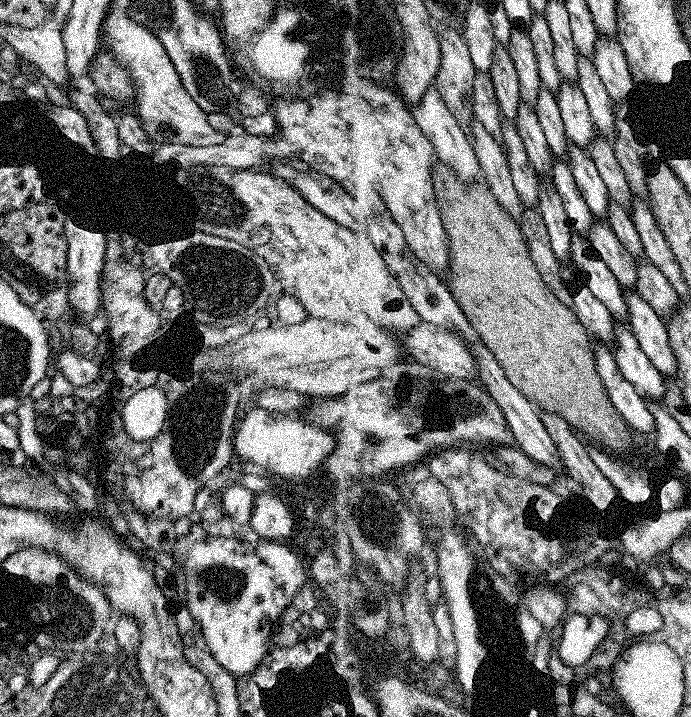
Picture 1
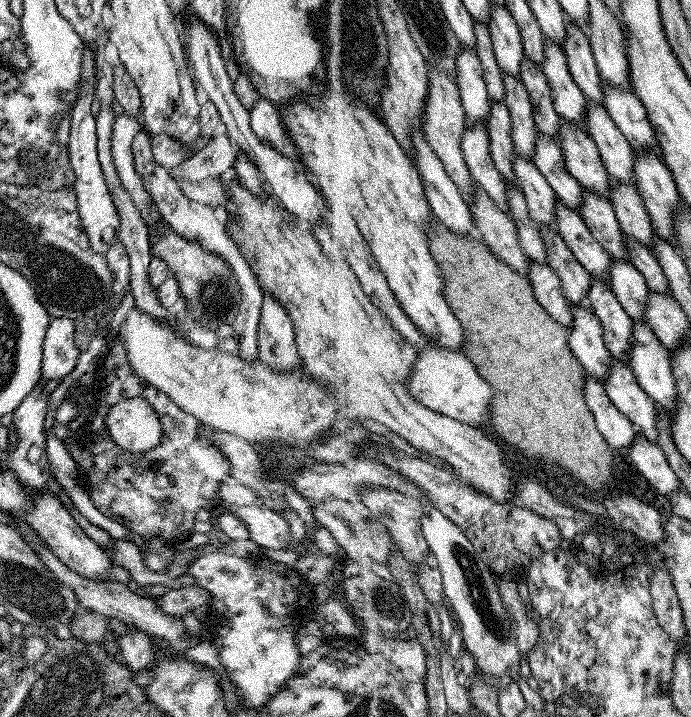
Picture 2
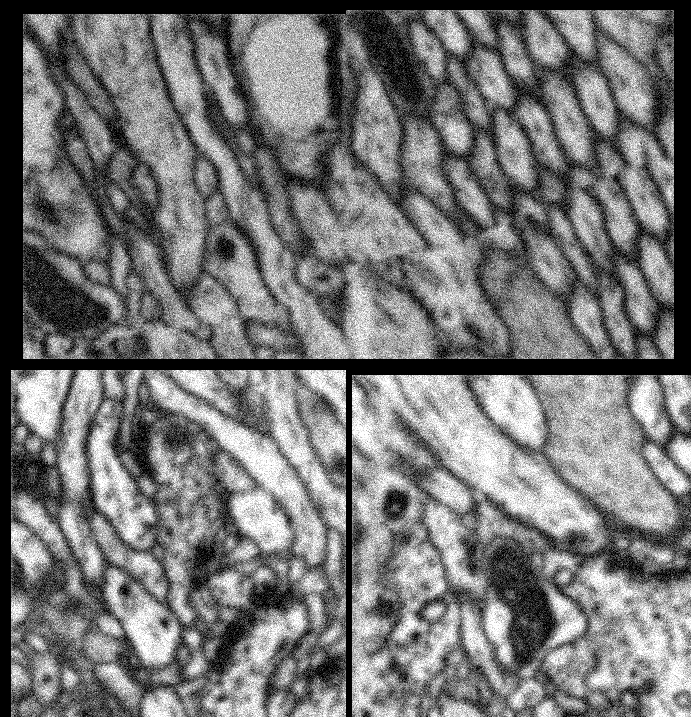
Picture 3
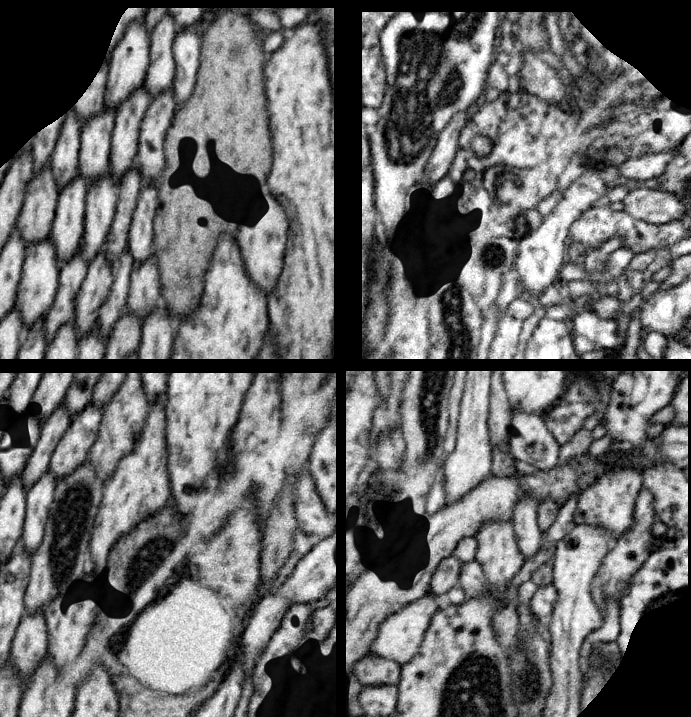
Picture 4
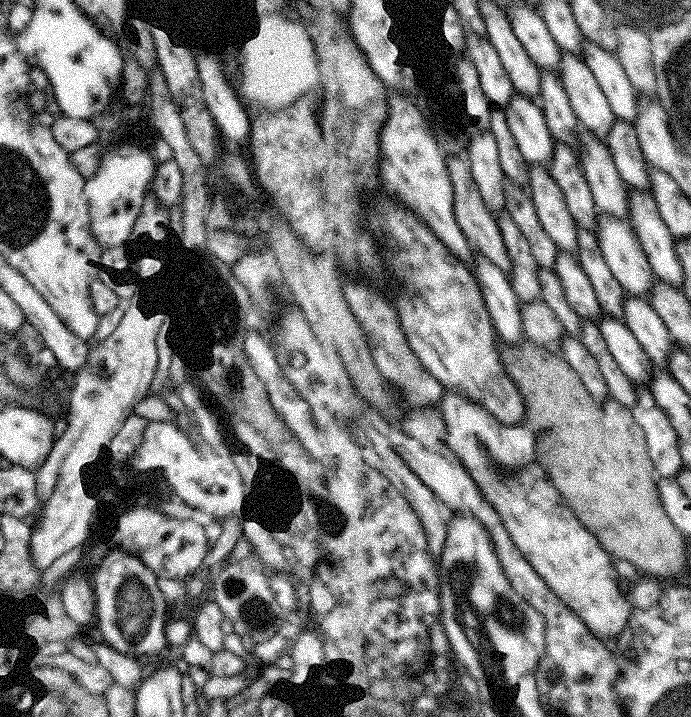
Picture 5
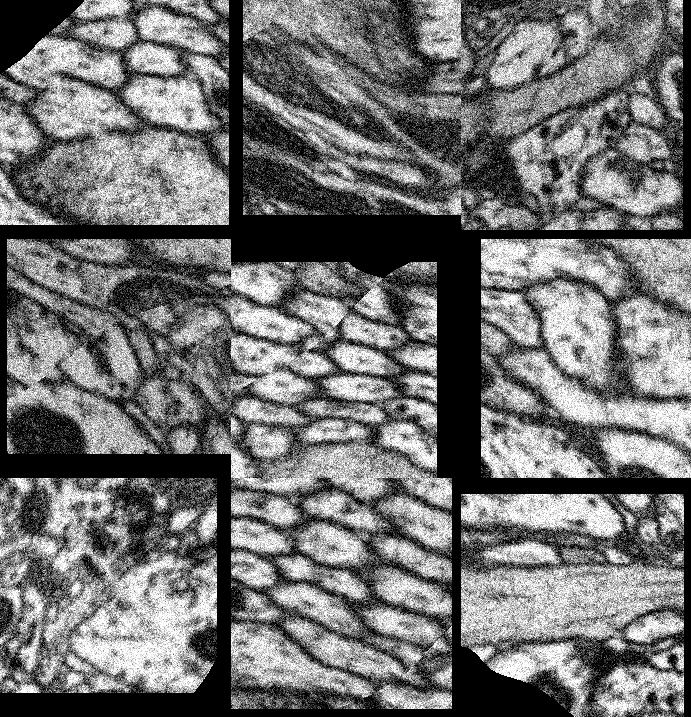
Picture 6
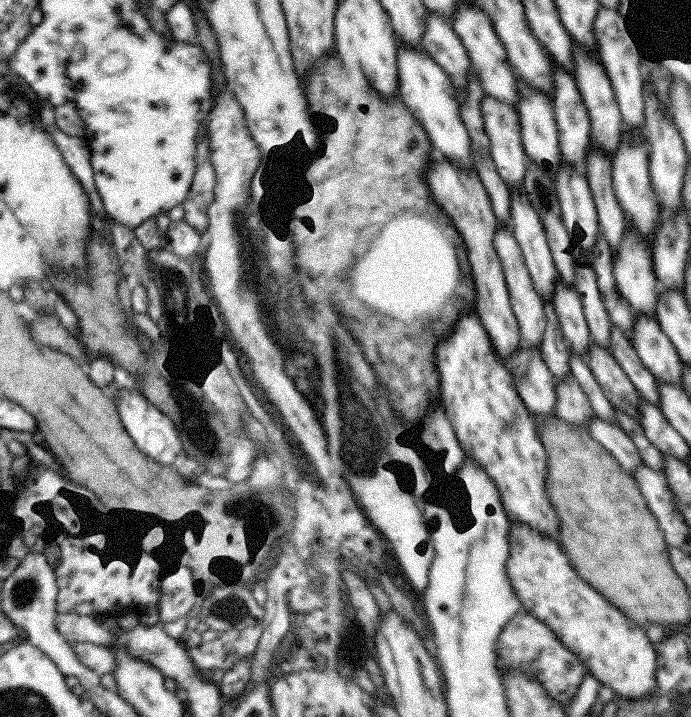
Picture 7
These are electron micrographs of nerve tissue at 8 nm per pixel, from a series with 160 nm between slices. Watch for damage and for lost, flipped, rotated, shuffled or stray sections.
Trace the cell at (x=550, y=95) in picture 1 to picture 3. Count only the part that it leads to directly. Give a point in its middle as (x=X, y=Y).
(x=623, y=225)

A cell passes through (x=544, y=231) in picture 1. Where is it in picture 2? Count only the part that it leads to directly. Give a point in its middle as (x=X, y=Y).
(x=547, y=280)

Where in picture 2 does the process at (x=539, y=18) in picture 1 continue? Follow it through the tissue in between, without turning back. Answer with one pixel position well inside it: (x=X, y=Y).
(x=533, y=75)

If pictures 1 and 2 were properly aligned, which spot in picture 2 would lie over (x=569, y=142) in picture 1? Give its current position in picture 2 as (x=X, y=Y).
(x=568, y=154)

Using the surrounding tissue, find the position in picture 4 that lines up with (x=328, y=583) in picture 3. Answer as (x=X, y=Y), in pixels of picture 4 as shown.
(x=531, y=244)

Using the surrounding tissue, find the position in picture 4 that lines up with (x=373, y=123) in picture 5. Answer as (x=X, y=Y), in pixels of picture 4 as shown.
(x=147, y=521)

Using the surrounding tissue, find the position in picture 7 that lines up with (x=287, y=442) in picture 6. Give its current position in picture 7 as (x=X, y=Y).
(x=569, y=388)

